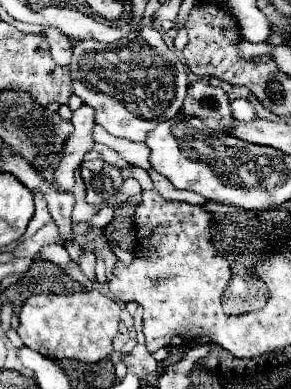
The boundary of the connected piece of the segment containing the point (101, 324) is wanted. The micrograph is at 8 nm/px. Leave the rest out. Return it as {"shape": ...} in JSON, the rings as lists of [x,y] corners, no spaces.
{"shape":[[[85,290],[69,296],[31,294],[19,314],[17,334],[23,344],[47,358],[69,358],[85,364],[99,362],[113,352],[113,338],[119,328],[121,306],[97,290]]]}

